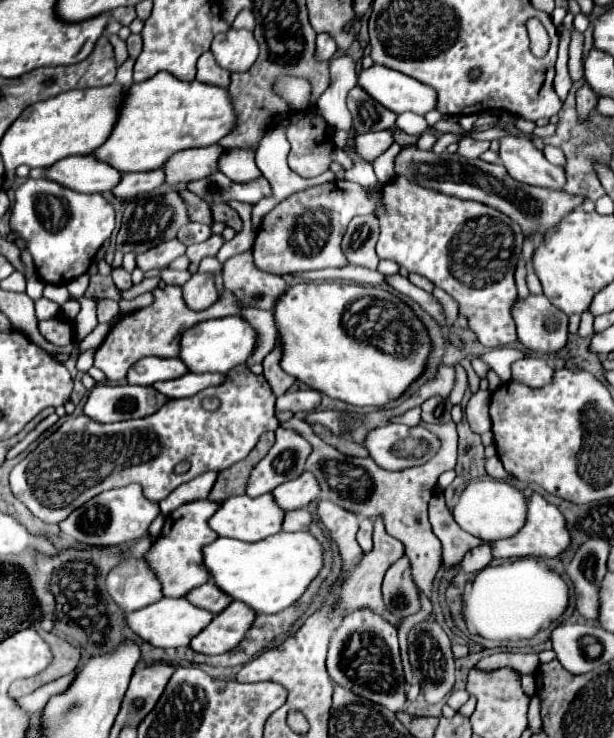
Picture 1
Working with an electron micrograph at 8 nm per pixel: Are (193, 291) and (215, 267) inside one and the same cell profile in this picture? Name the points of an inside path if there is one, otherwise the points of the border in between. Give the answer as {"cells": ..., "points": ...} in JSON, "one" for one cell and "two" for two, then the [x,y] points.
{"cells":"two","points":[[197,272],[203,274],[212,274],[213,276],[215,276],[215,286],[217,296],[219,298]]}

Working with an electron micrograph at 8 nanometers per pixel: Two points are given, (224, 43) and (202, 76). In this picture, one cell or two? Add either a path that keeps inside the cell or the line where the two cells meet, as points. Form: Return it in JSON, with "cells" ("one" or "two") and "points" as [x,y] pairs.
{"cells":"two","points":[[210,50],[213,53],[216,63],[220,67],[226,69],[226,71],[229,71],[231,74]]}

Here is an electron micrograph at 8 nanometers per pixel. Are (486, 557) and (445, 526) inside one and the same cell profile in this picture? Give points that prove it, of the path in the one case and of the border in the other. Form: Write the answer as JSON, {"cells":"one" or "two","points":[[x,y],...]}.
{"cells":"two","points":[[458,566],[458,563],[460,563],[461,558],[466,553],[468,553],[468,551],[471,551],[476,547],[481,547],[481,544],[484,543]]}

